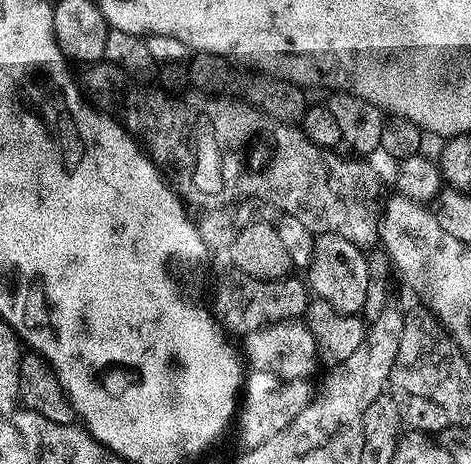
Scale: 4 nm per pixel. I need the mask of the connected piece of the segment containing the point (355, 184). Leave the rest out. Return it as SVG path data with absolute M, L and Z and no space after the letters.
M105 61L100 63L91 63L83 66L80 71L80 87L84 92L87 100L91 104L97 105L102 109L110 109L106 107L115 107L119 111L120 122L125 127L127 133L133 135L138 140L143 151L149 155L150 159L159 171L162 172L167 184L173 187L175 192L187 204L200 207L199 209L220 208L230 204L240 203L243 200L259 199L260 201L270 202L283 215L291 215L296 217L296 221L300 221L309 231L313 231L315 235L335 235L336 237L344 237L344 241L352 241L352 245L363 249L370 249L379 242L380 228L384 216L384 195L382 197L382 183L378 180L378 175L369 167L369 162L354 161L352 163L348 159L342 160L338 153L333 150L317 147L312 145L312 141L308 141L308 137L302 131L301 126L291 125L289 123L281 123L272 117L268 117L262 111L251 107L249 103L243 103L234 97L211 97L206 93L190 93L185 97L168 97L167 92L161 89L153 91L150 87L142 87L146 85L132 85L129 75L124 74L116 65Z

